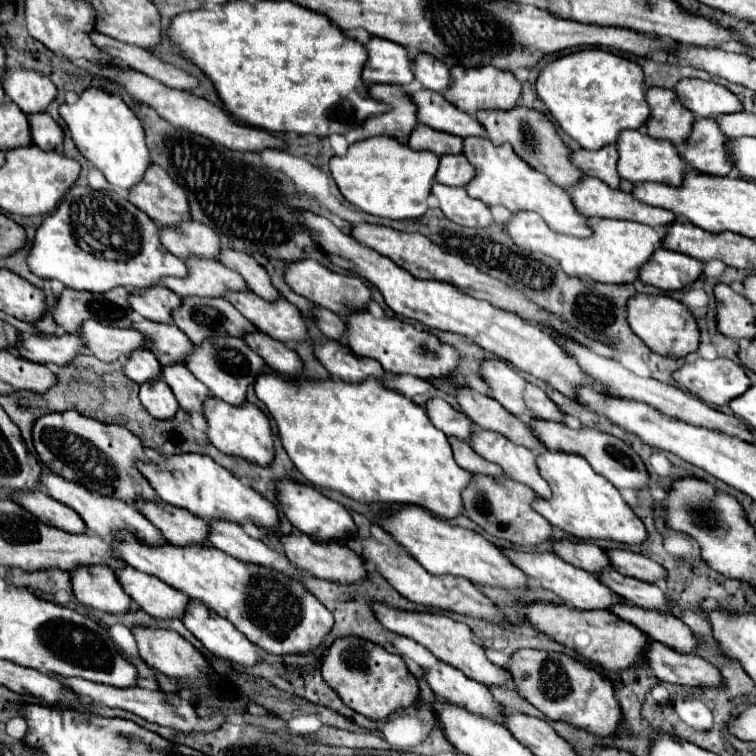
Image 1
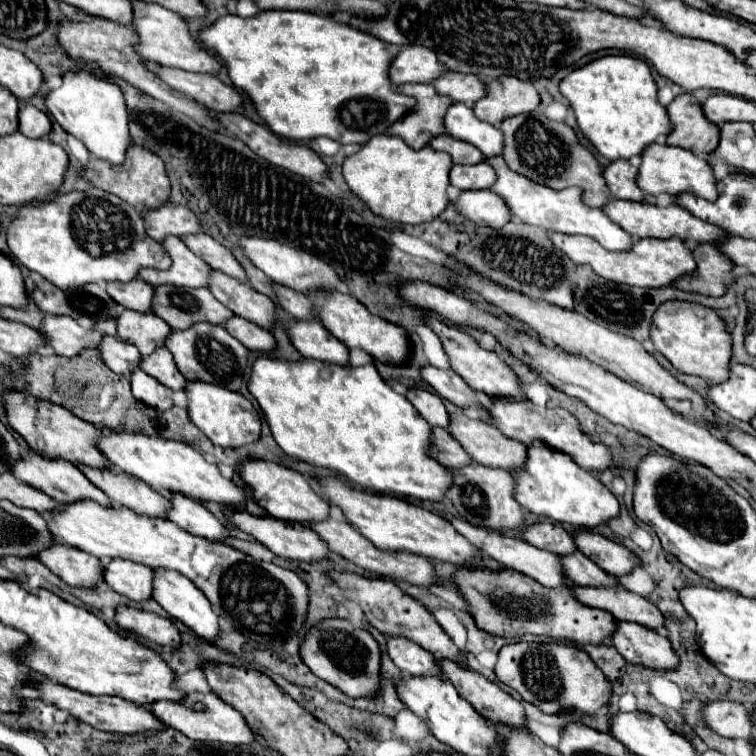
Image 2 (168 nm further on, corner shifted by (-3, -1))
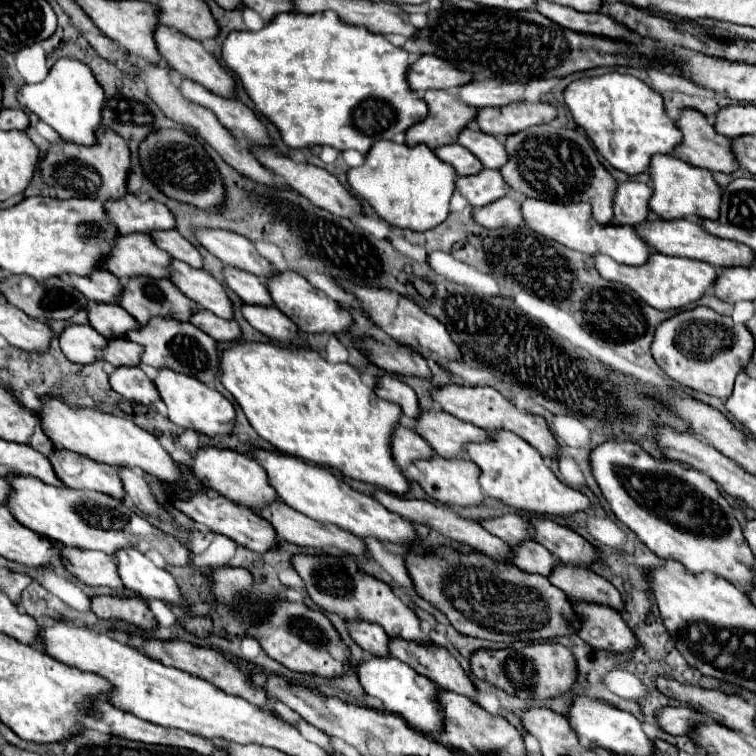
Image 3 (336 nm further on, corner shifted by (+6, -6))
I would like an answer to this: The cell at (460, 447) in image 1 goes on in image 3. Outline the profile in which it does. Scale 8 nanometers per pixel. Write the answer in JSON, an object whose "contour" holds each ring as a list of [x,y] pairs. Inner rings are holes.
{"contour":[[[398,424],[398,428],[394,428],[390,446],[394,452],[394,460],[402,470],[408,468],[418,458],[434,456],[434,450],[426,444],[426,440],[422,440],[412,428],[402,426],[402,424]]]}

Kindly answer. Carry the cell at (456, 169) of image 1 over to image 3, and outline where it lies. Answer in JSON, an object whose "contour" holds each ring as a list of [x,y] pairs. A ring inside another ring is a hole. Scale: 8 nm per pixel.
{"contour":[[[482,170],[480,174],[474,176],[458,176],[456,190],[474,208],[482,208],[506,196],[510,192],[510,186],[502,180],[502,174],[498,170]]]}

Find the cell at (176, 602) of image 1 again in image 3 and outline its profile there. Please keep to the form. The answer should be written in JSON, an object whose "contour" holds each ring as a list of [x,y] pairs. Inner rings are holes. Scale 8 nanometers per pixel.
{"contour":[[[62,546],[62,564],[70,574],[74,574],[84,584],[110,586],[116,590],[124,588],[114,558],[106,552]]]}

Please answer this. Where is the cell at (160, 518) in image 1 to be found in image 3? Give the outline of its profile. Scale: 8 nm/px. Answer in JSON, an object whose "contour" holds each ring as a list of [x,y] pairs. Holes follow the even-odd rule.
{"contour":[[[56,448],[48,460],[54,468],[54,474],[64,486],[96,490],[114,496],[116,500],[124,500],[124,488],[116,468],[106,468],[106,464],[98,464],[94,460],[88,460],[86,456],[78,456],[60,448]]]}

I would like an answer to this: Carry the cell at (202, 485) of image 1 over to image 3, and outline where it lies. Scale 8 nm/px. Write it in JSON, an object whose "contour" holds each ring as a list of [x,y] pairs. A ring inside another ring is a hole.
{"contour":[[[48,394],[42,398],[40,410],[34,410],[34,414],[40,418],[44,434],[60,448],[72,450],[76,454],[88,456],[90,460],[104,462],[114,468],[122,468],[122,466],[138,468],[168,484],[180,478],[178,464],[160,446],[160,442],[150,432],[142,430],[128,418],[120,418],[120,416],[106,414],[100,410],[92,410],[92,408],[68,406],[62,398],[54,398]]]}

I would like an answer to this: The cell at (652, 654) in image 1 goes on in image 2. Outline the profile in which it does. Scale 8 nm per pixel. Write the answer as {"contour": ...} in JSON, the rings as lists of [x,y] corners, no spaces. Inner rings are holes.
{"contour":[[[619,621],[619,627],[613,635],[613,647],[633,665],[643,665],[649,669],[671,671],[679,665],[671,641],[647,627],[637,623]]]}

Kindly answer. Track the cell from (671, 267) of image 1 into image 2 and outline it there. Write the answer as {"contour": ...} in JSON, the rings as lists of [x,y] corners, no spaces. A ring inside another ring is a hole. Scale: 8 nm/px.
{"contour":[[[701,243],[695,249],[695,263],[699,267],[691,275],[683,275],[683,279],[675,279],[677,289],[681,291],[695,291],[703,295],[719,297],[725,293],[725,275],[733,269],[731,261],[723,257],[715,245]]]}

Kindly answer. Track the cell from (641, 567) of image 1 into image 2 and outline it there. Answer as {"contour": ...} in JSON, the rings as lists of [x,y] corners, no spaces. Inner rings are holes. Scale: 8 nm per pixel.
{"contour":[[[581,531],[581,533],[575,533],[573,537],[577,543],[577,549],[589,559],[593,559],[609,575],[623,577],[623,575],[629,575],[635,567],[639,567],[635,553],[629,551],[625,545],[613,543],[591,531]]]}

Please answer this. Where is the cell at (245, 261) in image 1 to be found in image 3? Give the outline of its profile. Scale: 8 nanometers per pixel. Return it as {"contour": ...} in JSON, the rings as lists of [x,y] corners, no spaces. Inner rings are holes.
{"contour":[[[162,230],[162,232],[150,232],[150,238],[154,240],[154,244],[158,244],[164,252],[168,252],[172,258],[182,260],[194,268],[202,268],[202,256],[198,254],[198,250],[186,240],[182,238],[176,230]]]}

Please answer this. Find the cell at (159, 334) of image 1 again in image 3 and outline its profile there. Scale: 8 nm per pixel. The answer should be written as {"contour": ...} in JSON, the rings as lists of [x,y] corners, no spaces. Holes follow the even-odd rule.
{"contour":[[[86,304],[90,326],[104,338],[124,336],[128,330],[138,328],[138,322],[118,304]]]}

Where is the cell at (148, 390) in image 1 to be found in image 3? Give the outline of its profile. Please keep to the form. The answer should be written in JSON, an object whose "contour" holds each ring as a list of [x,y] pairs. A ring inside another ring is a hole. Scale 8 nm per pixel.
{"contour":[[[118,366],[118,368],[114,368],[108,382],[110,382],[112,390],[122,394],[130,402],[138,402],[138,404],[148,406],[148,404],[152,404],[160,398],[154,382],[138,366]]]}

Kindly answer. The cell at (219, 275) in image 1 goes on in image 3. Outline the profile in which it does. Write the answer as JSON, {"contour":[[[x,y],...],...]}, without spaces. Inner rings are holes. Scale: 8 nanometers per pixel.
{"contour":[[[132,232],[130,236],[118,234],[114,252],[102,260],[102,268],[118,276],[122,282],[130,276],[164,278],[168,274],[170,256],[160,250],[148,234]]]}

